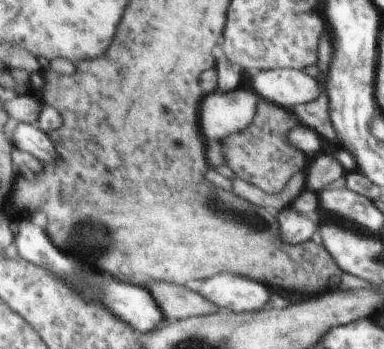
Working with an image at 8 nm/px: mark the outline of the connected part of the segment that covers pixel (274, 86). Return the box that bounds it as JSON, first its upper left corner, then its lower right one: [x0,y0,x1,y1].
[251,68,323,108]

